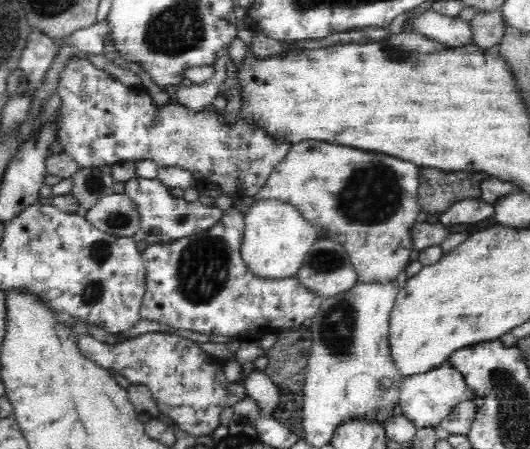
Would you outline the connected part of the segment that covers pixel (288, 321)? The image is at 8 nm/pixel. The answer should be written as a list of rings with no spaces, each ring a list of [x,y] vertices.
[[[231,207],[224,211],[224,215],[214,227],[210,227],[210,229],[207,229],[205,232],[199,232],[198,234],[171,240],[167,243],[150,240],[148,247],[141,253],[145,269],[145,294],[139,311],[139,317],[148,319],[148,321],[156,321],[156,323],[166,325],[166,327],[174,327],[174,329],[188,329],[188,331],[194,331],[194,333],[205,333],[209,336],[211,334],[226,335],[229,337],[236,335],[240,340],[258,341],[272,331],[281,332],[290,330],[290,327],[302,325],[306,319],[313,318],[320,309],[323,297],[319,296],[316,292],[310,291],[307,287],[304,287],[303,284],[300,283],[298,275],[285,276],[284,279],[276,279],[275,277],[255,275],[254,272],[247,267],[247,264],[244,263],[242,255],[239,252],[243,241],[244,226],[245,221],[242,212]]]

